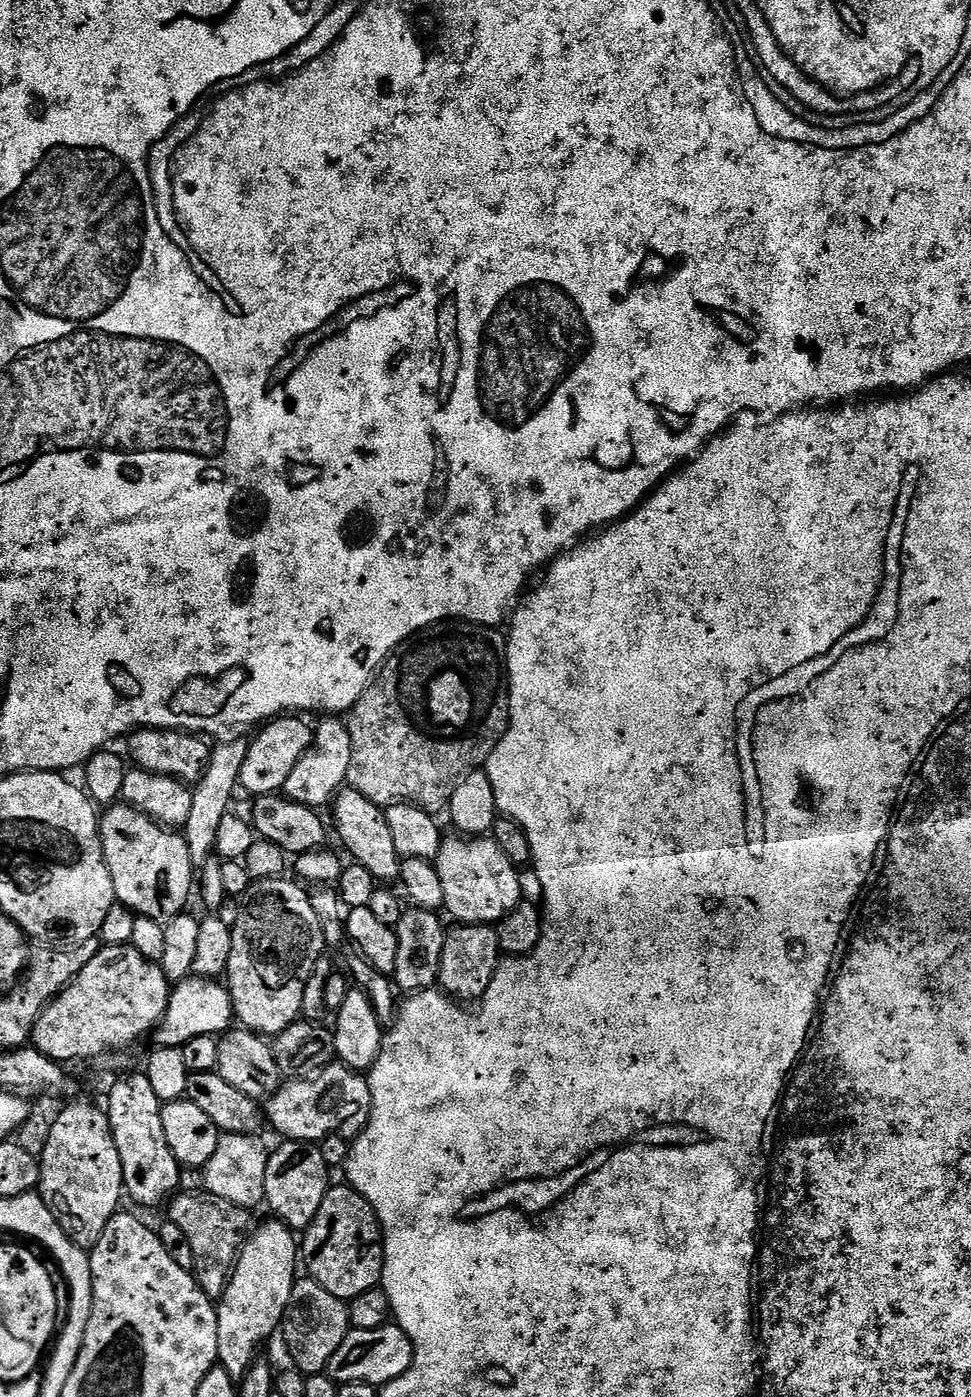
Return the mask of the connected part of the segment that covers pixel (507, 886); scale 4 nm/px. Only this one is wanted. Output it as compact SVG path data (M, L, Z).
M463 834L445 835L440 842L440 853L435 858L438 878L442 878L442 894L444 895L444 908L453 916L453 921L462 924L491 924L499 925L517 906L520 905L520 872L517 865L506 858L506 850L498 846L498 842L482 836L465 836Z

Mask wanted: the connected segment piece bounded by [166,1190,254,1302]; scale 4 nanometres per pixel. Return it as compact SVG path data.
M207 1190L180 1192L173 1195L167 1201L167 1208L167 1219L173 1220L186 1233L186 1239L190 1241L190 1247L194 1249L196 1281L200 1283L200 1288L211 1300L219 1301L228 1289L228 1279L232 1277L232 1271L236 1269L236 1260L240 1256L240 1251L254 1231L253 1213L225 1198L216 1197Z

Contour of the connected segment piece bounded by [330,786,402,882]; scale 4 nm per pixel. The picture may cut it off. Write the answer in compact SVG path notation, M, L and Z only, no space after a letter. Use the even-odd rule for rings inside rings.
M345 786L336 793L330 813L336 819L336 832L344 839L348 852L355 863L365 867L377 882L393 882L400 879L400 862L402 857L394 850L394 838L386 822L386 811L381 805L370 802L358 790Z

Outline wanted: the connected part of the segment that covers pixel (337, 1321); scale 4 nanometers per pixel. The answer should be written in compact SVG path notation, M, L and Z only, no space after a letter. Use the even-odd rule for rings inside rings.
M311 1278L297 1279L292 1287L288 1309L284 1315L282 1336L296 1359L295 1371L303 1372L305 1377L327 1373L330 1358L338 1351L338 1346L348 1336L348 1305L343 1300L334 1298L330 1290L322 1290L318 1282Z

